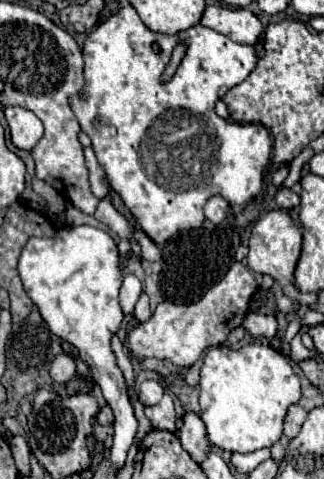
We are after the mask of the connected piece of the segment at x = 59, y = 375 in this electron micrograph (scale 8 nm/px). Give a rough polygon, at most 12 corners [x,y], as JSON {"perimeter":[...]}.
{"perimeter":[[57,355],[51,363],[51,377],[67,383],[75,375],[75,361]]}

